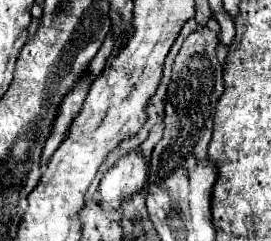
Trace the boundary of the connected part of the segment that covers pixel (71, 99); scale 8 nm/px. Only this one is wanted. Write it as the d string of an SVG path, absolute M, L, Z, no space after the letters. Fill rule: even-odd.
M82 79L78 81L78 85L64 97L62 105L60 105L60 113L58 113L58 119L56 119L56 125L54 125L54 133L50 135L44 151L42 151L42 163L48 163L48 159L52 157L52 153L58 149L58 145L64 141L64 135L66 135L66 129L68 125L72 123L72 119L78 115L78 111L82 109L82 103L86 99L86 93L88 93L88 81Z

